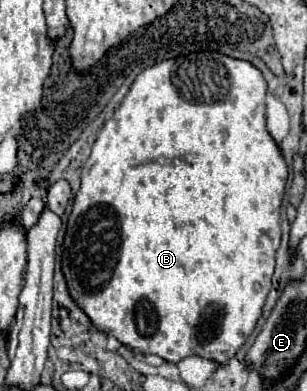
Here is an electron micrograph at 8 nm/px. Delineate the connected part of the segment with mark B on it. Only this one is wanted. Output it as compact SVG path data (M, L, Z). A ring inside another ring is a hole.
M218 52L188 54L182 58L170 58L142 70L130 92L124 96L120 108L100 130L92 154L82 168L82 186L74 196L74 208L68 218L68 228L62 244L62 274L68 284L68 292L76 306L92 318L92 324L114 336L120 344L128 346L136 354L156 354L166 362L180 362L186 356L200 356L224 366L244 346L254 332L262 314L262 306L270 292L270 280L274 272L274 256L280 246L280 204L286 188L286 162L278 144L266 130L264 120L266 80L258 68L250 62L234 60Z

